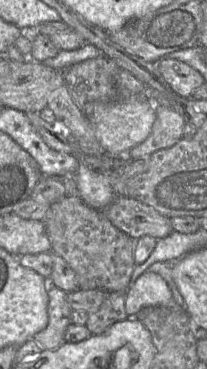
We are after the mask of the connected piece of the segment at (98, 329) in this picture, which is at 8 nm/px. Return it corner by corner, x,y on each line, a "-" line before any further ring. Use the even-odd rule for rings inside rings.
107,292
99,310
89,314
85,326
93,335
103,334
112,325
129,316
125,310
125,293

